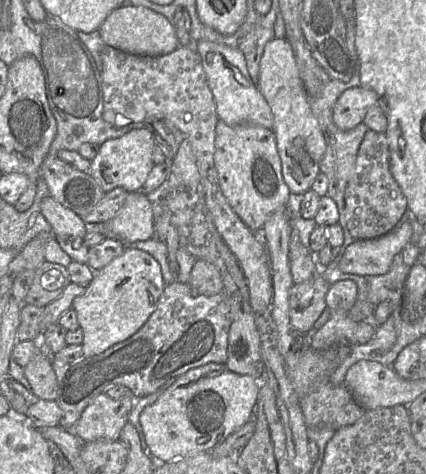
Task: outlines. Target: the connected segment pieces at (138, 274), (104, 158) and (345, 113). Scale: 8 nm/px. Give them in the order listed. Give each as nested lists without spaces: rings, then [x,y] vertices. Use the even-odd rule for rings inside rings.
[[[124,246],[124,252],[96,272],[85,292],[73,300],[83,331],[83,357],[98,355],[134,335],[156,310],[164,287],[158,261],[145,251]]]
[[[146,128],[129,131],[121,137],[105,141],[96,157],[90,161],[89,174],[98,182],[103,191],[109,192],[121,187],[128,192],[142,190],[144,183],[152,170],[153,134]]]
[[[360,86],[347,89],[333,108],[333,122],[344,131],[351,130],[363,122],[367,112],[378,104],[377,93]]]

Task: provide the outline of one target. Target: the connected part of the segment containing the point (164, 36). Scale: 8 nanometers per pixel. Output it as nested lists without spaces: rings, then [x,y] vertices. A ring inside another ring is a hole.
[[[144,6],[119,7],[110,12],[98,31],[105,45],[134,55],[157,57],[179,47],[175,26],[162,14]]]

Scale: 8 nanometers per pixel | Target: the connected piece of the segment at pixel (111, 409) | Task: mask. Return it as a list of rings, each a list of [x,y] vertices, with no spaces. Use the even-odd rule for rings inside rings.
[[[105,392],[101,393],[84,409],[79,420],[66,430],[82,443],[118,440],[135,400],[133,395],[112,399]]]

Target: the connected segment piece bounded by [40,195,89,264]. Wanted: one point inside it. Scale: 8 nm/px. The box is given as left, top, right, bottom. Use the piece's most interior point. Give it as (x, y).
(69, 229)

